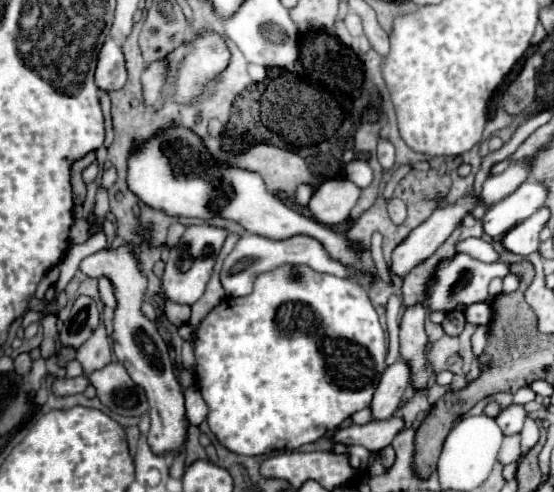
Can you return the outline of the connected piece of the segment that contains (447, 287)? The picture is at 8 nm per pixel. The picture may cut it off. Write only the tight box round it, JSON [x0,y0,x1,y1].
[423,252,509,312]

